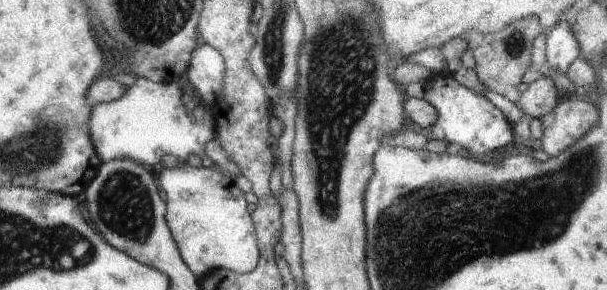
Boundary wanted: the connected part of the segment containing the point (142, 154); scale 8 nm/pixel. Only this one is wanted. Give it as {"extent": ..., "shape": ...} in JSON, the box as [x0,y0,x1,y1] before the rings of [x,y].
{"extent":[88,77,216,164],"shape":[[[135,77],[134,84],[126,87],[121,98],[92,106],[88,116],[88,133],[101,163],[129,158],[141,164],[157,164],[164,154],[173,154],[175,158],[185,162],[189,154],[202,159],[205,145],[216,138],[216,124],[211,114],[195,92],[193,95],[189,94],[176,83],[154,83],[143,77]]]}

